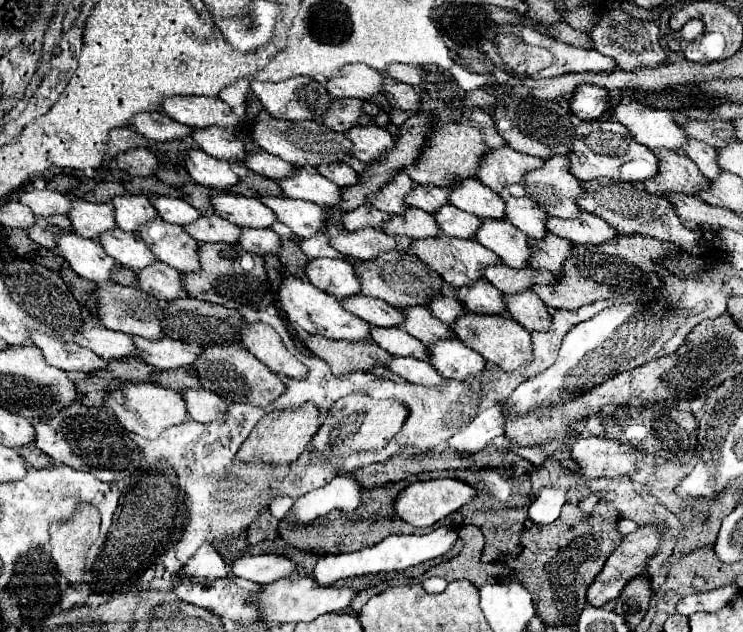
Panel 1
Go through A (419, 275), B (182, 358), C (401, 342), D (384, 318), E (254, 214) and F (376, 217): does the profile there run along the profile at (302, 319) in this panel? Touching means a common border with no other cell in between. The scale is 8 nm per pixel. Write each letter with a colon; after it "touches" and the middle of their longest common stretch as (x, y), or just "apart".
A: apart
B: apart
C: touches (371, 334)
D: touches (355, 314)
E: apart
F: apart

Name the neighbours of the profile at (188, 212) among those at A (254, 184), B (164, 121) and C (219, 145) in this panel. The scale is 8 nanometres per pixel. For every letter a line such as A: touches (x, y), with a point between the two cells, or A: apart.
A: apart
B: apart
C: apart

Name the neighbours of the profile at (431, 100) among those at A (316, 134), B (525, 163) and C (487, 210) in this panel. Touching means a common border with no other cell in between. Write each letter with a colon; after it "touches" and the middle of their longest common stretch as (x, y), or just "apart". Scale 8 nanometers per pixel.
A: apart
B: touches (483, 157)
C: touches (461, 180)

